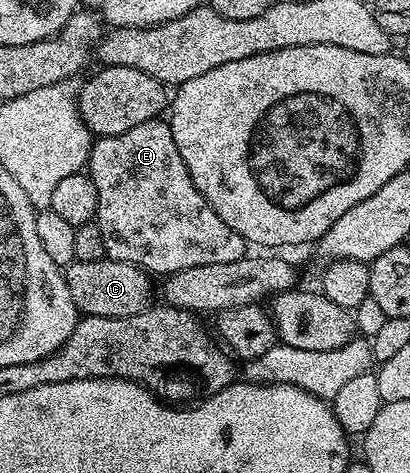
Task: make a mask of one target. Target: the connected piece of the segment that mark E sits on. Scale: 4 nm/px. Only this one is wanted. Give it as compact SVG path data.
M166 120L140 123L122 135L95 137L91 142L91 156L87 158L86 168L97 187L95 221L105 238L107 256L113 260L135 264L151 275L170 275L185 271L185 267L205 267L205 263L233 263L248 256L247 240L237 235L237 231L233 231L233 227L229 227L229 223L225 223L225 219L221 219L221 215L209 207L205 195L197 191L185 167L185 159L181 159L177 143L173 143L173 131Z

